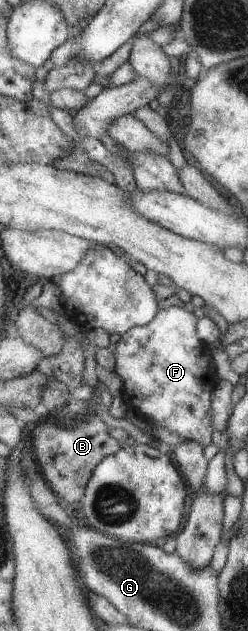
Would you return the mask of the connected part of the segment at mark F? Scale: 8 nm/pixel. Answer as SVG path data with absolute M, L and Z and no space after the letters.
M178 306L157 310L154 318L142 326L130 327L115 343L114 372L119 375L125 389L120 396L126 400L130 410L153 426L164 427L184 440L193 440L202 446L211 443L210 399L216 377L209 369L210 351L196 334L196 321L192 314Z

